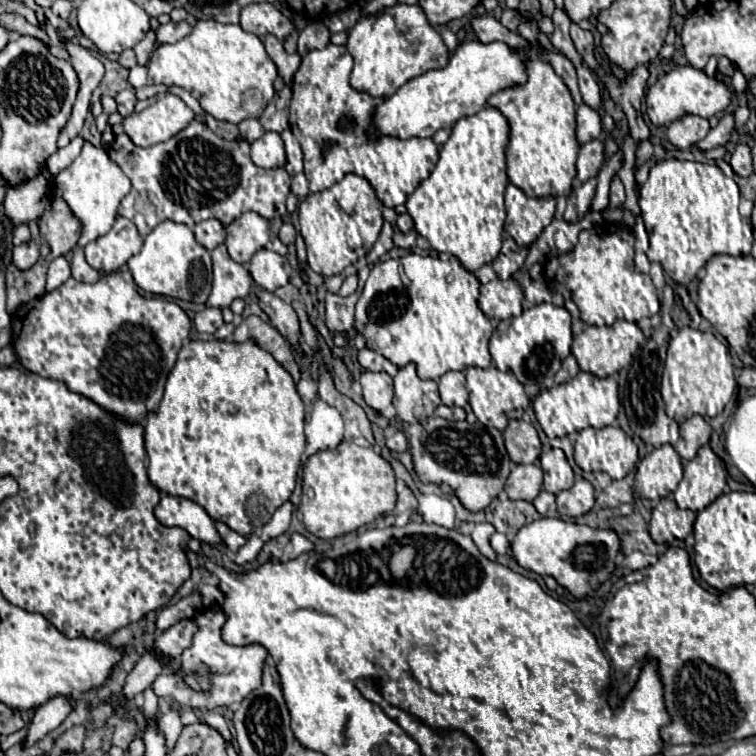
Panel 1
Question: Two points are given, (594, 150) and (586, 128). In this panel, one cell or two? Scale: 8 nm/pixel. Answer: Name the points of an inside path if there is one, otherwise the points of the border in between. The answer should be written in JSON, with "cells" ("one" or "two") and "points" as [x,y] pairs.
{"cells":"two","points":[[580,145],[589,143],[589,141],[594,141],[595,139],[603,139]]}

